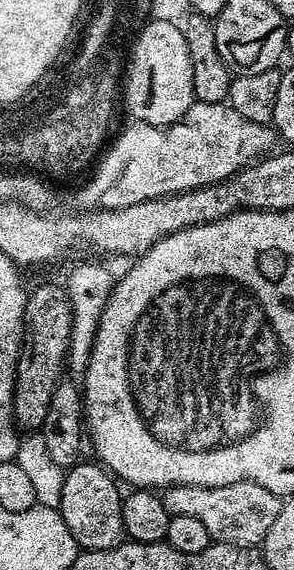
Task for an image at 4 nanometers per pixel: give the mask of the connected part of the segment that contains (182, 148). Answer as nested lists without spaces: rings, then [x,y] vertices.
[[[194,102],[188,109],[188,113],[184,113],[184,117],[179,123],[173,123],[167,127],[157,127],[156,125],[148,125],[147,123],[131,122],[131,127],[126,127],[118,135],[118,140],[110,147],[110,152],[101,156],[100,162],[97,164],[98,172],[79,189],[74,195],[75,208],[78,211],[111,211],[112,209],[120,209],[128,205],[136,205],[143,203],[149,199],[160,199],[167,195],[176,195],[180,191],[194,191],[198,187],[209,187],[211,183],[223,182],[235,175],[244,167],[251,166],[259,157],[265,156],[267,153],[273,152],[274,139],[276,140],[276,132],[273,126],[257,123],[256,121],[248,121],[248,117],[240,117],[240,113],[236,113],[236,109],[232,109],[229,102],[225,103],[200,103]]]

